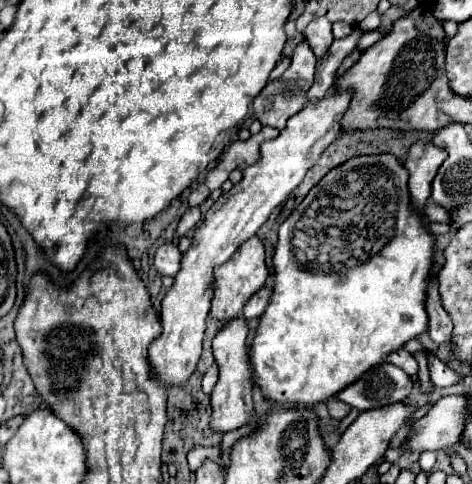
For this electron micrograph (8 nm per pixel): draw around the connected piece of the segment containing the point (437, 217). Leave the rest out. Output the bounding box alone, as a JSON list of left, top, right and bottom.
[424,203,448,223]

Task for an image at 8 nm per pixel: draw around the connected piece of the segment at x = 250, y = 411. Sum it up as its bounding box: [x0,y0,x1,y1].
[210,317,254,433]

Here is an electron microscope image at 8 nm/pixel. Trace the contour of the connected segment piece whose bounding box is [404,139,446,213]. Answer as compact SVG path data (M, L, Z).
M430 139L414 143L412 149L408 151L404 167L410 175L408 189L410 189L410 203L412 203L414 211L422 213L422 209L430 197L432 179L434 179L438 167L442 165L444 157L446 157L444 149L436 149L436 145L432 145Z

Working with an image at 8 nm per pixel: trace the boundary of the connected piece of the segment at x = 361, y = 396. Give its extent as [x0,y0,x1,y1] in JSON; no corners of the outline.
[338,363,412,411]

